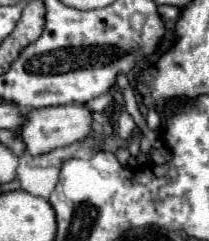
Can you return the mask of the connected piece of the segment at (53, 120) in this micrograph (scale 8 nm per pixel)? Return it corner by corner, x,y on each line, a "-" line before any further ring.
65,104
65,106
47,106
29,111
29,120
21,128
21,138
27,144
29,154
45,154
59,146
69,146
73,142
81,142
89,136
93,126
93,112
85,104

